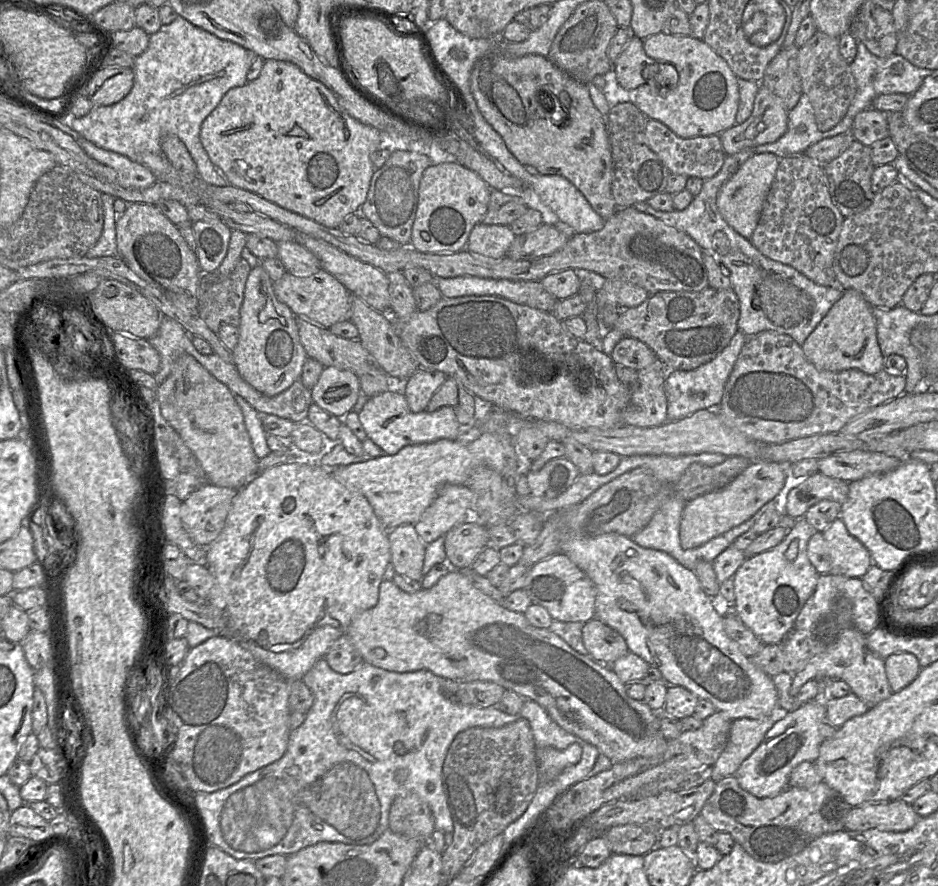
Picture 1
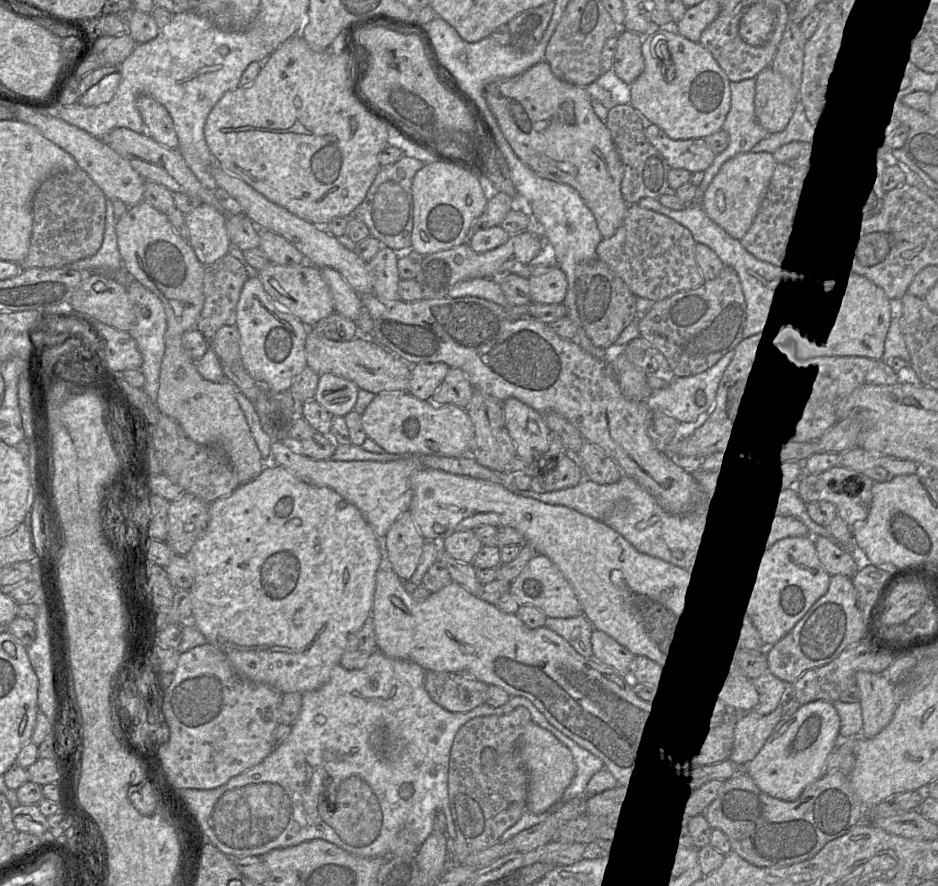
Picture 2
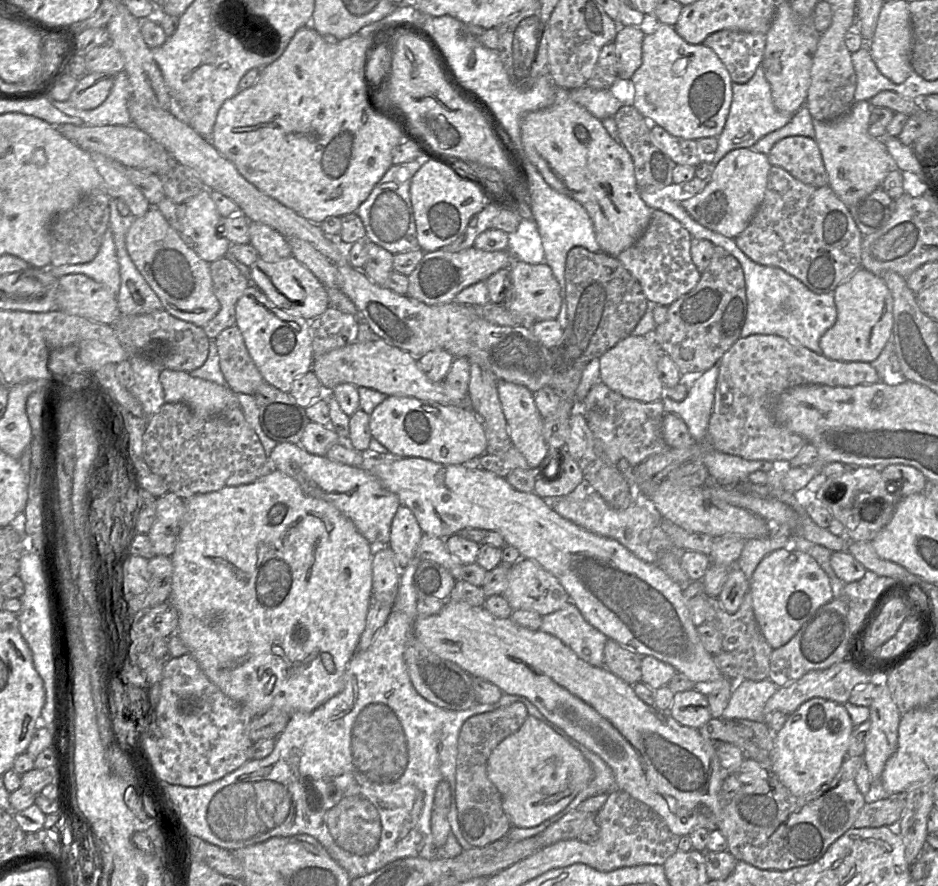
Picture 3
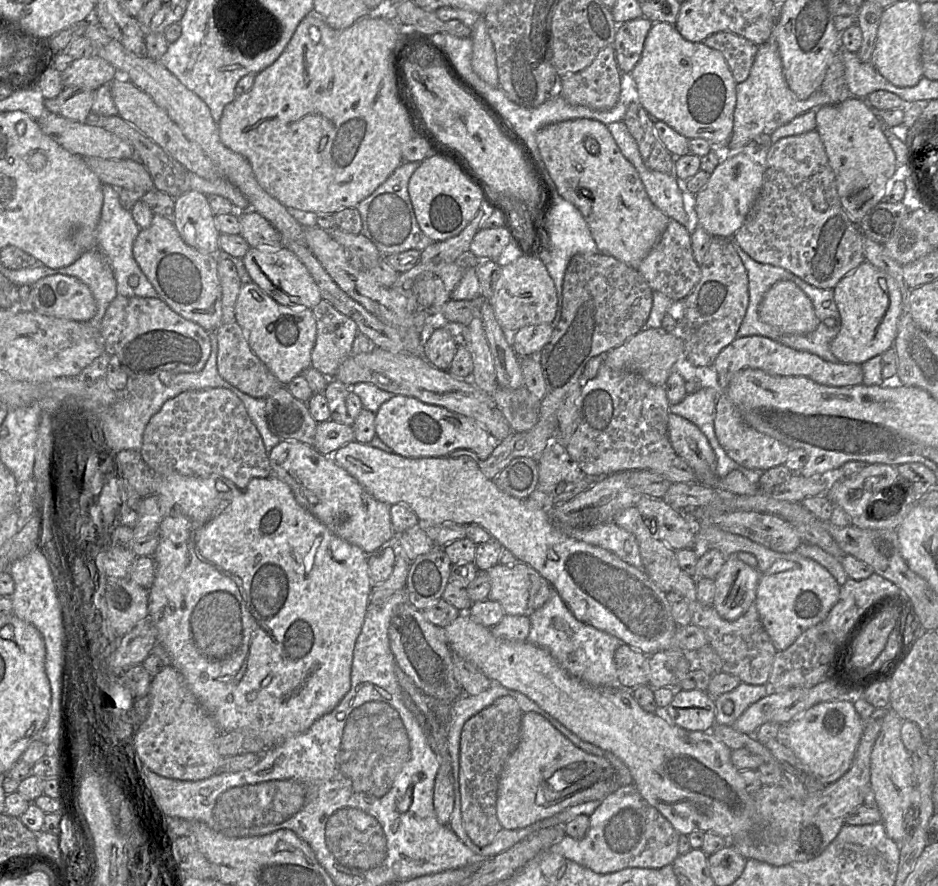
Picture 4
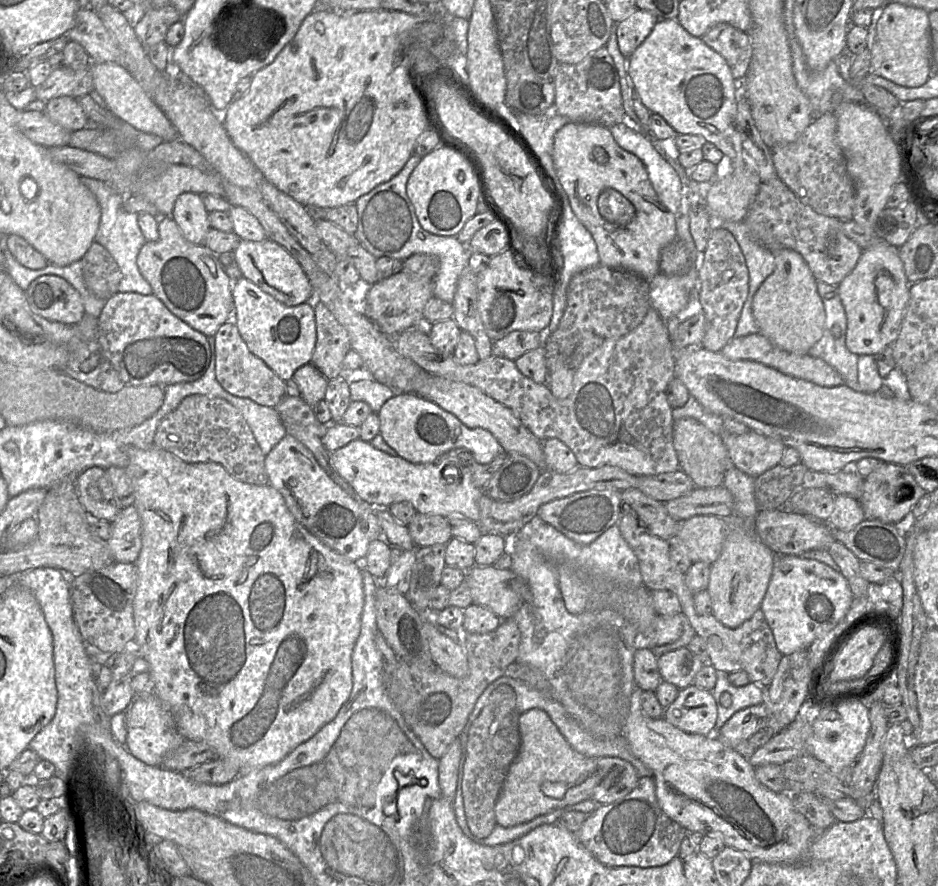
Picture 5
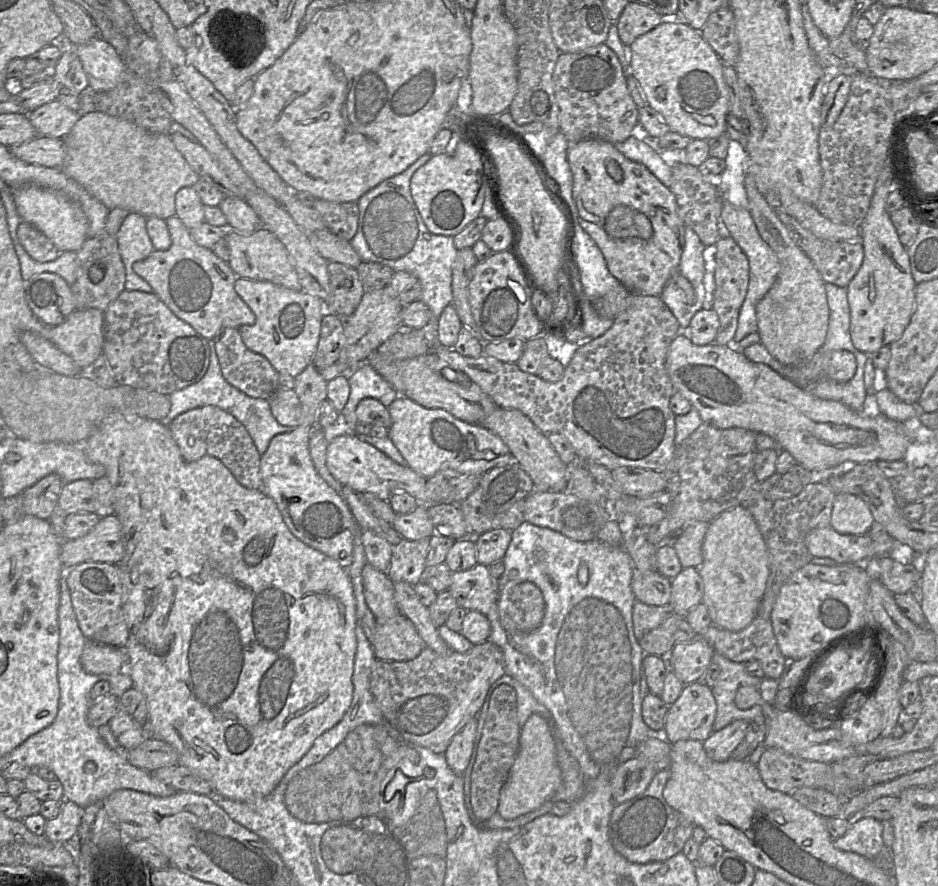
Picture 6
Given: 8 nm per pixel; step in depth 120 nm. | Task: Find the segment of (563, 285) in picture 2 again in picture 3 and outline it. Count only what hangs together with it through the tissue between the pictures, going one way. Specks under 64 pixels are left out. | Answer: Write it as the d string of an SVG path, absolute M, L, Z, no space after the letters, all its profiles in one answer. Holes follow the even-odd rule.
M515 261L510 267L512 297L507 309L534 321L556 319L560 312L560 287L545 264Z

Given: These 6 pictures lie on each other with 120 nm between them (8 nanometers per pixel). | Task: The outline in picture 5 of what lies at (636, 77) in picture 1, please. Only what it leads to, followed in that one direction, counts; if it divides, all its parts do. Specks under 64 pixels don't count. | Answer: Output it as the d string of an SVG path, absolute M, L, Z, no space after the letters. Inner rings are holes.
M637 8L617 24L617 41L623 56L631 56L652 32L658 20L653 13Z

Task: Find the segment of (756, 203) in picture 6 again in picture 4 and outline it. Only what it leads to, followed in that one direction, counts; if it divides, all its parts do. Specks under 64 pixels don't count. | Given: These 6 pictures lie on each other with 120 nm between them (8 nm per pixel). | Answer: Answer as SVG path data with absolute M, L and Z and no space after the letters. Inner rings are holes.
M792 281L773 284L758 306L759 318L787 334L813 332L819 320L811 300Z

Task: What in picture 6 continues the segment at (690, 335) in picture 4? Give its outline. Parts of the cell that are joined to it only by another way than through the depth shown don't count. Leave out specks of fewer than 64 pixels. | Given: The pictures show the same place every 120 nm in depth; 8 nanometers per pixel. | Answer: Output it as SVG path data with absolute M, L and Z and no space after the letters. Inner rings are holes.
M731 236L720 238L715 245L717 252L712 309L717 313L720 325L714 343L727 346L730 342L735 342L734 335L738 326L739 313L749 285L749 262L747 256Z

